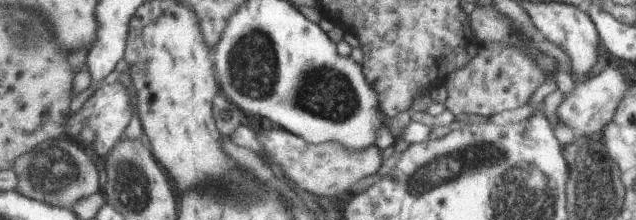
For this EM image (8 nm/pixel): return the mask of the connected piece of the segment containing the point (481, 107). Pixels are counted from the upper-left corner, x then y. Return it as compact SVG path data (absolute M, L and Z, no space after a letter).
M485 43L470 65L448 76L443 83L447 91L443 103L445 109L454 116L460 113L487 118L496 117L496 113L504 113L504 109L520 109L522 105L528 105L528 101L532 101L532 93L536 93L536 89L548 81L548 73L540 69L541 65L521 49L500 43Z

